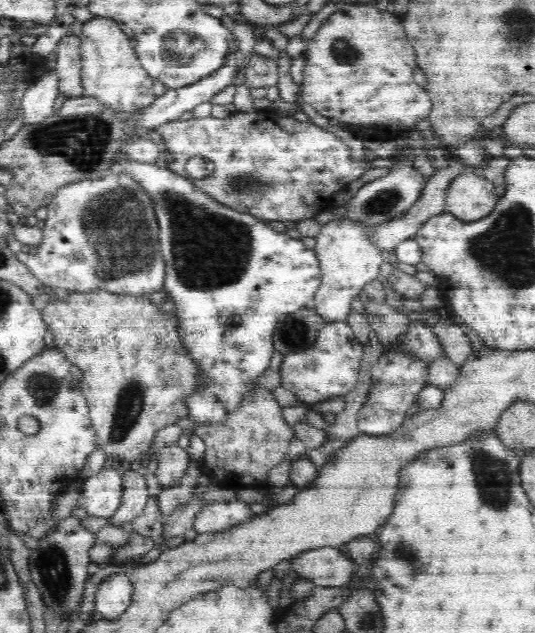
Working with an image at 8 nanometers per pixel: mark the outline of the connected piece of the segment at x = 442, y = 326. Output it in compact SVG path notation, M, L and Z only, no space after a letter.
M441 318L433 327L433 332L439 339L445 356L461 368L473 352L464 328L458 323Z

